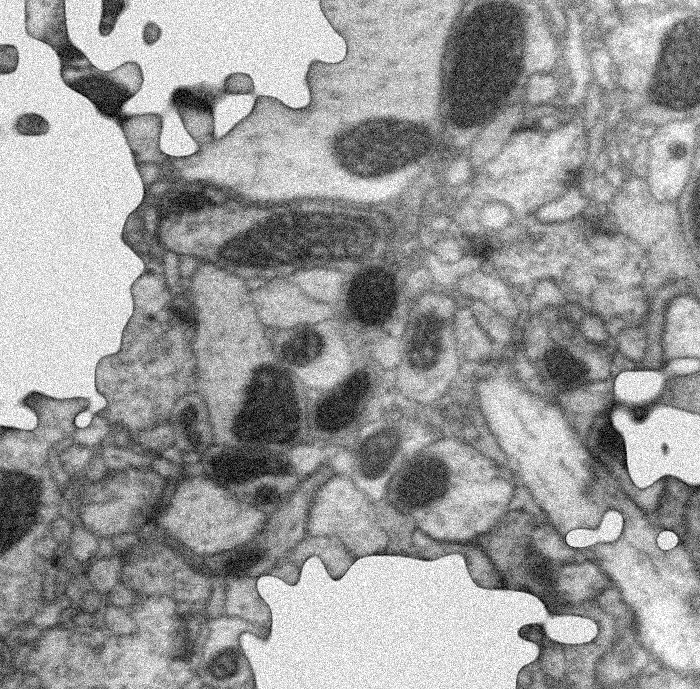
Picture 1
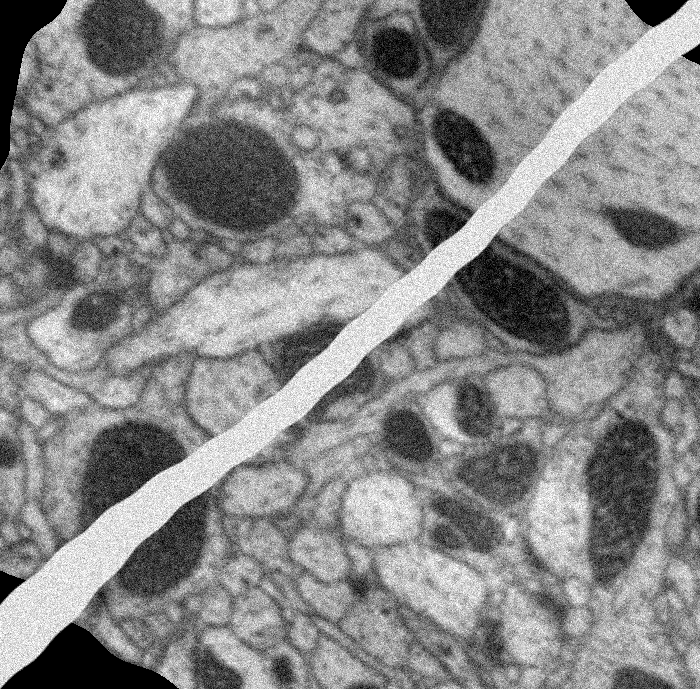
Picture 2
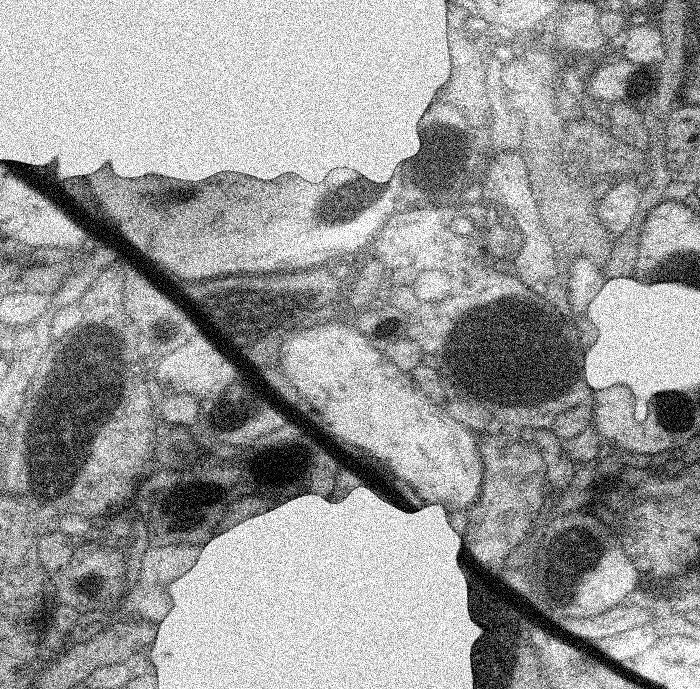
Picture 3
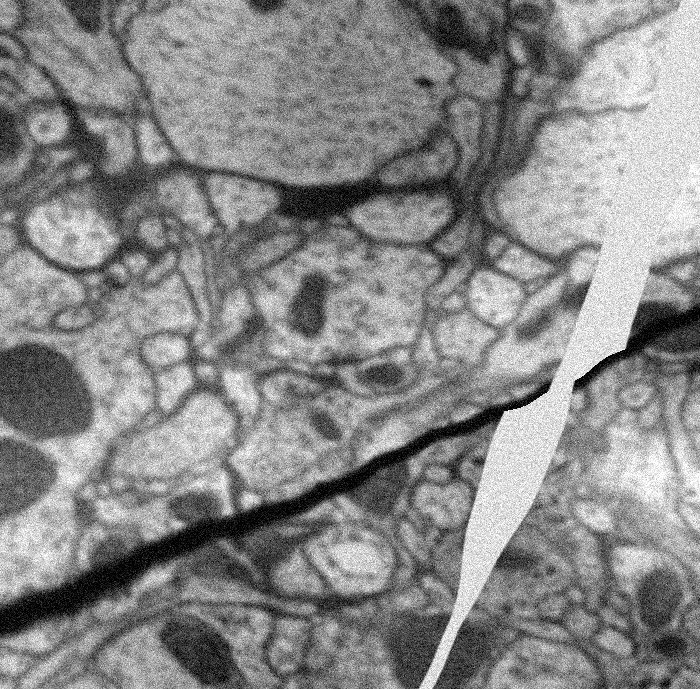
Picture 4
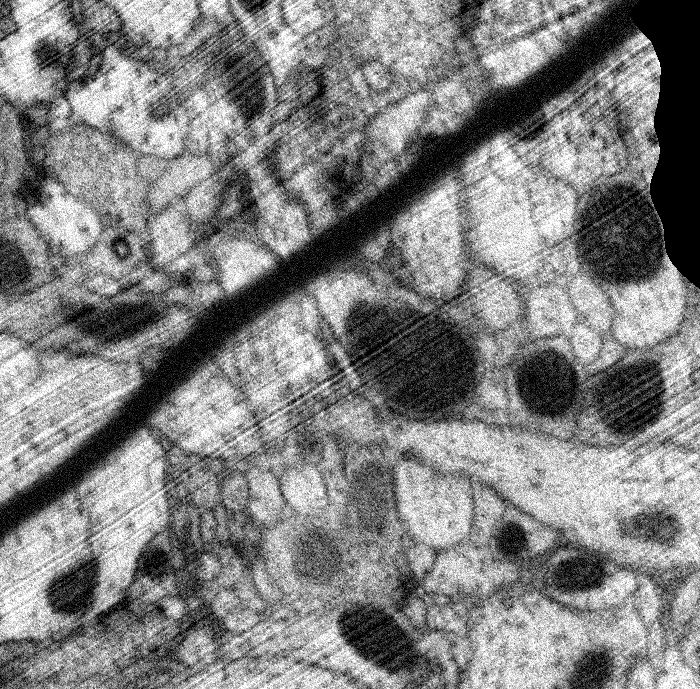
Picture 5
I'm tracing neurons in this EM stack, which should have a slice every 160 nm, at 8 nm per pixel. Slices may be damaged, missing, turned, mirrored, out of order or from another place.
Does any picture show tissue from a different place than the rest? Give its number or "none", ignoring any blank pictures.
4

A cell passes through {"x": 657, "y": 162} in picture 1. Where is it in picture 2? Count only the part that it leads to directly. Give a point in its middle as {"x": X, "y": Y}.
{"x": 216, "y": 5}

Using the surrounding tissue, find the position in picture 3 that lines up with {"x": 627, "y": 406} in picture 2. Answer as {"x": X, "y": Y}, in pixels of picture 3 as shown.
{"x": 108, "y": 326}

